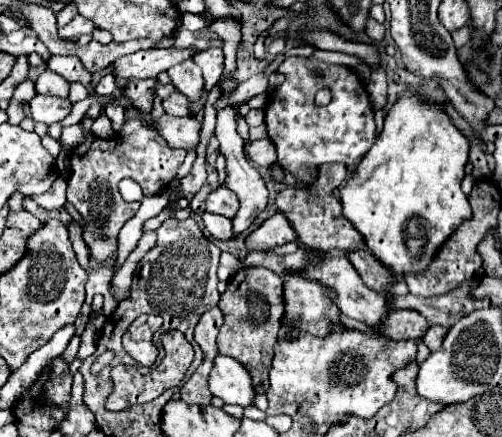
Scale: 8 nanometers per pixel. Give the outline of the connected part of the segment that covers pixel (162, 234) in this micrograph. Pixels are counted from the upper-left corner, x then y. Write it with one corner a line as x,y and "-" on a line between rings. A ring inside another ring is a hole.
167,219
159,229
157,229
157,243
153,249
147,251
147,255
139,261
135,273
133,273
133,283
131,283
131,295
127,299
123,299
119,303
119,307
107,317
99,339
97,339
97,349
91,357
87,357
83,361
83,365
79,367
79,373
83,375
83,379
87,381
91,377
89,367
91,361
95,361
99,357
99,353
113,349
115,351
115,359
111,365
137,365
135,359
131,359
121,345
121,337
127,331
127,327
143,313
157,313
163,315
163,331
167,329
179,329
185,333
185,337
189,341
193,341
193,349
195,349
195,359
191,363
191,369
195,371
197,365
201,363
201,349
193,339
193,329
199,321
199,317
209,311
211,307
215,307
219,303
219,291
217,291
217,267
219,267
219,255
221,249
217,245
213,245
203,231
199,229
195,219

